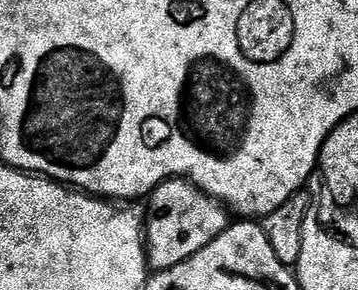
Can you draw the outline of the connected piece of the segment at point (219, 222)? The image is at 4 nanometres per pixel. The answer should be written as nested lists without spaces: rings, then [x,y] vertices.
[[[186,177],[164,180],[150,192],[148,202],[150,212],[144,215],[146,258],[154,271],[172,269],[172,265],[188,261],[188,257],[200,253],[204,245],[216,241],[216,237],[220,237],[228,226],[227,208]]]

